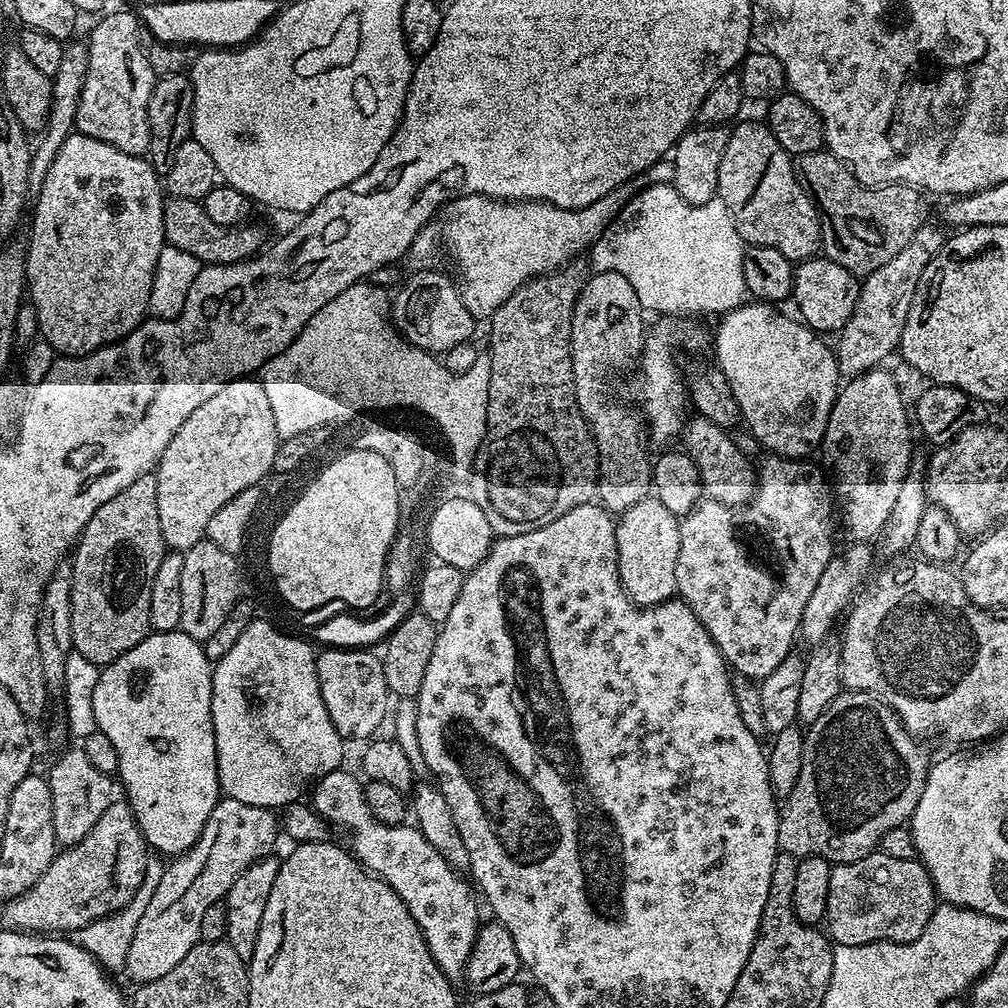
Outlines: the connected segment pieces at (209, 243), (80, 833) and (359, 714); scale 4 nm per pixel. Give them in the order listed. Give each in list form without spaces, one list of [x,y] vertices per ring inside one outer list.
[[[169,195],[164,201],[162,210],[162,230],[164,242],[169,248],[186,250],[186,254],[194,254],[201,265],[209,264],[237,264],[243,260],[251,260],[260,255],[265,247],[264,228],[260,224],[245,222],[235,230],[230,230],[229,225],[214,222],[210,214],[206,214],[203,203],[199,200],[182,198]]]
[[[68,746],[54,760],[52,769],[46,772],[54,806],[54,834],[57,845],[71,846],[82,842],[82,838],[90,834],[98,818],[102,818],[105,810],[114,803],[113,781],[90,763],[83,747]]]
[[[329,647],[317,655],[316,673],[322,702],[326,702],[326,714],[330,714],[330,722],[334,722],[338,734],[348,742],[367,741],[375,737],[380,723],[383,720],[385,723],[390,712],[390,693],[386,686],[383,659],[377,653],[375,656],[372,650]]]

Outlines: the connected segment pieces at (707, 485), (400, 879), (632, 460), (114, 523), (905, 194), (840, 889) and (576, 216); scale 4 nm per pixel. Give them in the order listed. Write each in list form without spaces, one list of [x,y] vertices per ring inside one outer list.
[[[699,414],[693,417],[693,420],[691,417],[684,425],[682,451],[694,462],[694,466],[698,466],[703,495],[728,506],[747,504],[756,493],[758,472],[754,464],[752,468],[747,454],[728,437],[731,435],[725,429],[714,426],[714,422]]]
[[[344,771],[331,772],[316,781],[311,789],[310,807],[323,820],[328,821],[333,829],[341,828],[348,832],[352,839],[352,855],[373,876],[385,880],[396,891],[398,898],[406,902],[406,910],[410,910],[414,922],[418,922],[426,946],[442,974],[446,974],[453,982],[459,981],[463,977],[464,967],[470,958],[470,950],[474,946],[474,938],[482,920],[476,909],[469,881],[449,866],[446,858],[442,858],[442,854],[438,854],[438,850],[430,846],[430,842],[426,842],[419,828],[407,823],[384,825],[367,805],[365,785]]]
[[[593,272],[581,283],[580,293],[576,299],[574,306],[574,318],[572,319],[572,329],[570,330],[570,346],[572,347],[572,384],[576,388],[576,401],[578,402],[578,410],[584,416],[589,428],[592,429],[592,436],[596,440],[596,449],[600,455],[600,479],[598,481],[598,500],[603,507],[607,508],[613,514],[619,514],[630,510],[630,506],[634,506],[634,502],[642,502],[653,491],[652,487],[652,465],[653,461],[648,460],[648,448],[650,449],[650,436],[646,431],[645,421],[642,419],[641,413],[636,412],[632,408],[624,408],[622,401],[616,397],[616,372],[624,372],[632,363],[641,359],[644,351],[644,341],[646,339],[646,327],[644,328],[645,313],[638,302],[638,294],[634,294],[634,286],[630,286],[630,282],[626,282],[626,278],[622,278],[622,274],[617,272],[596,273]]]
[[[155,475],[134,478],[122,494],[114,494],[110,502],[98,506],[94,518],[80,533],[74,545],[71,559],[72,566],[72,647],[75,652],[90,662],[103,666],[112,664],[126,650],[134,650],[138,642],[150,635],[150,590],[154,582],[154,574],[158,574],[158,566],[166,554],[166,545],[158,520],[158,486]]]
[[[827,150],[795,157],[792,161],[797,182],[816,205],[820,215],[823,255],[850,270],[857,278],[870,275],[890,262],[910,237],[926,223],[928,208],[921,189],[911,184],[873,186],[856,180],[856,175]]]
[[[877,850],[866,858],[859,859],[858,862],[833,865],[824,920],[826,925],[828,924],[827,933],[835,945],[866,945],[874,941],[905,944],[918,938],[918,934],[922,934],[936,907],[938,907],[936,888],[919,859],[893,858]]]
[[[665,158],[654,162],[640,175],[620,184],[610,194],[598,198],[598,202],[590,202],[585,208],[559,208],[548,204],[545,200],[495,200],[489,196],[462,196],[458,200],[451,201],[443,209],[444,232],[442,228],[442,248],[448,251],[452,264],[456,267],[458,287],[462,302],[466,310],[476,318],[491,318],[527,280],[534,276],[542,276],[555,272],[567,265],[571,256],[576,256],[580,251],[587,249],[608,228],[614,217],[623,210],[630,197],[635,196],[642,188],[650,184],[671,184],[674,178],[674,162],[671,158]]]

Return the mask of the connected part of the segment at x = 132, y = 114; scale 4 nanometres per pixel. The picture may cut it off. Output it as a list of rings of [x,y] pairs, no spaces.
[[[110,12],[101,15],[92,33],[86,36],[89,69],[78,102],[75,131],[98,138],[131,156],[144,156],[152,143],[148,103],[158,77],[150,70],[150,62],[146,62],[146,54],[138,42],[142,24],[137,13]]]

